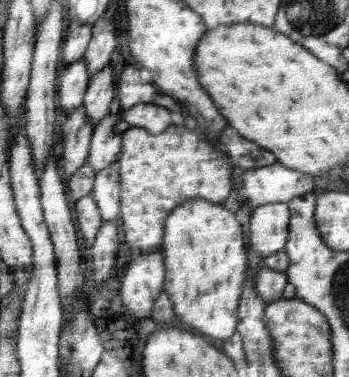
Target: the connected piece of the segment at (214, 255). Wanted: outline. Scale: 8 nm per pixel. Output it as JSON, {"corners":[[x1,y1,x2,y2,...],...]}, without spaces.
{"corners":[[199,198,182,204,183,207,175,208,175,215,171,215,171,219,166,219,167,243,162,243,166,263,165,291,173,302,175,314,190,329,195,329,205,337,226,340,237,333,238,305,247,270,243,227,233,212,222,204]]}

